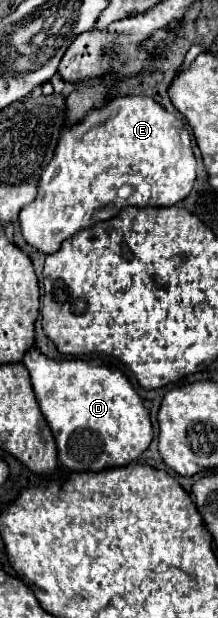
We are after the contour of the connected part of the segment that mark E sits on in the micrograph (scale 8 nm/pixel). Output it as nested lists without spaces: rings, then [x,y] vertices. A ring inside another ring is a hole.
[[[120,96],[88,112],[82,122],[62,132],[56,152],[40,176],[36,198],[20,210],[22,236],[30,246],[52,254],[66,238],[96,222],[114,218],[126,206],[174,206],[188,196],[194,180],[196,158],[182,120],[148,96]]]

